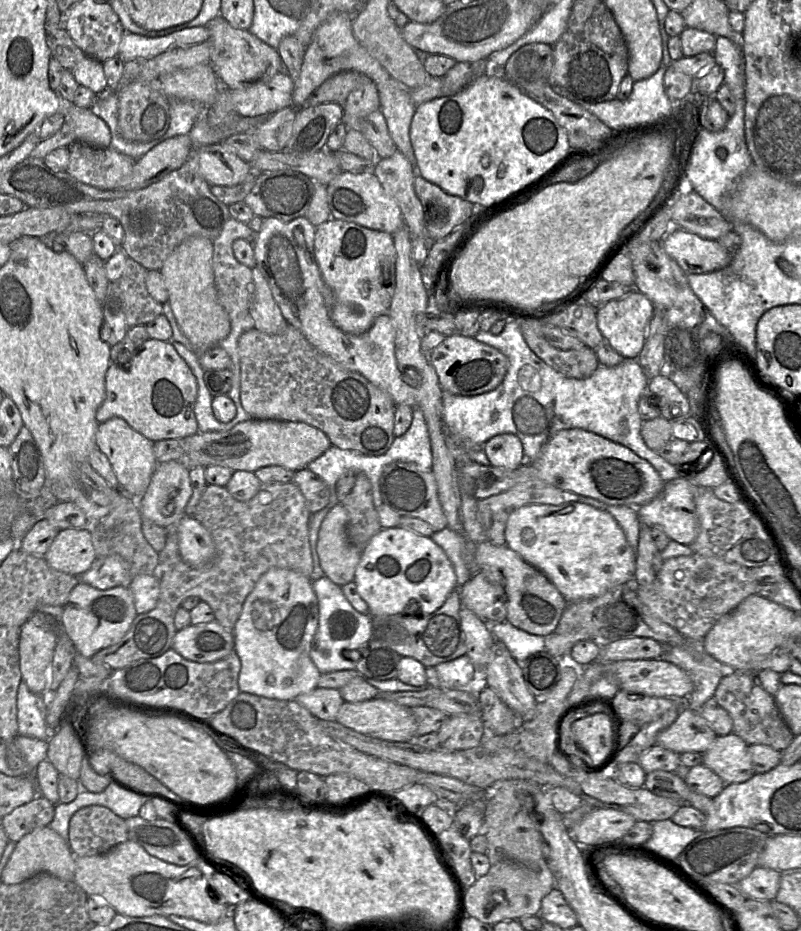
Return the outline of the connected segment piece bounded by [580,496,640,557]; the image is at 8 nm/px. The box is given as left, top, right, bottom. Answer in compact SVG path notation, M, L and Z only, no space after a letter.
M581 496L580 502L610 513L621 526L629 545L636 551L637 557L640 521L635 507L628 505L609 505L588 496Z

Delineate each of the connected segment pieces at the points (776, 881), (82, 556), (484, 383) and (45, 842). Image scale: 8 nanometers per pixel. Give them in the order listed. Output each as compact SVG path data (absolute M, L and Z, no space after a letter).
M758 866L734 885L738 885L742 893L751 899L773 901L780 888L781 876L780 871Z
M89 527L60 530L43 558L53 569L80 576L97 558Z
M459 334L445 337L428 353L428 359L437 373L442 392L461 396L474 396L494 390L501 384L508 369L508 358L499 350L474 337Z
M49 826L34 829L17 841L1 874L1 883L18 884L39 872L47 872L65 881L74 881L75 856L69 844Z

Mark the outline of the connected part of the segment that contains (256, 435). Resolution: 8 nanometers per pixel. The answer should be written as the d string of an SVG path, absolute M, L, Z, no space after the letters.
M251 418L226 431L197 432L183 438L184 453L176 461L188 469L216 465L232 471L255 472L261 467L278 465L297 471L321 456L331 445L324 432L307 423Z

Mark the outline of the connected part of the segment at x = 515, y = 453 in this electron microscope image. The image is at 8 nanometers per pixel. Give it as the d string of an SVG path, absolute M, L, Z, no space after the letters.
M503 433L491 437L484 443L483 450L494 467L513 470L526 461L522 443L514 434Z

